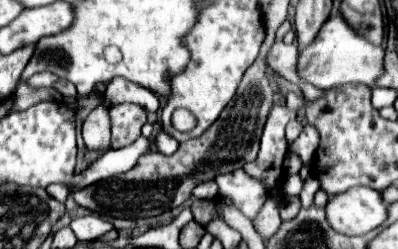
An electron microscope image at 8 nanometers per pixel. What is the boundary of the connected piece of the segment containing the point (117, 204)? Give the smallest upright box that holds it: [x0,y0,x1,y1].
[72,48,274,220]

